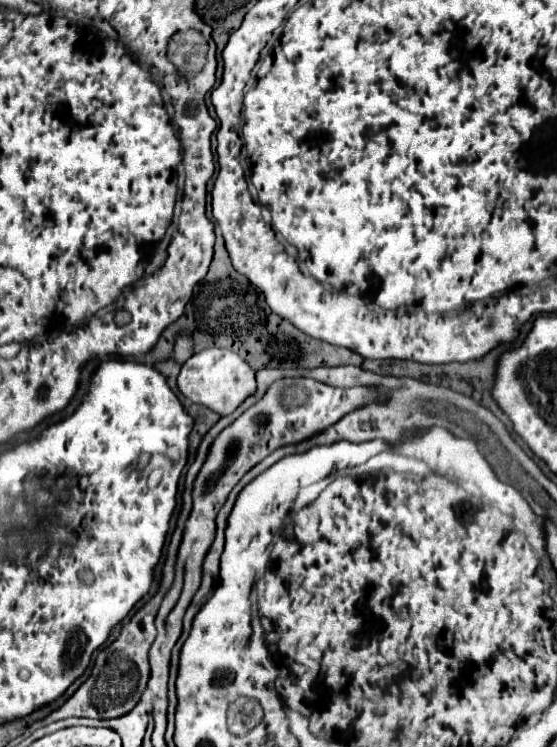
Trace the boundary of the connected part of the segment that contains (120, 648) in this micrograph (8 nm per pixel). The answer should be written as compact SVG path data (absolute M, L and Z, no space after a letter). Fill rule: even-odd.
M163 580L161 590L121 628L121 634L97 654L95 666L91 670L89 680L55 712L51 712L45 720L37 722L35 726L47 726L55 720L61 718L71 718L71 716L85 716L85 718L99 718L99 720L111 720L125 716L135 708L135 704L141 700L141 694L147 688L147 680L151 676L149 670L149 648L157 636L155 628L155 616L161 606L161 600L167 590L167 580Z

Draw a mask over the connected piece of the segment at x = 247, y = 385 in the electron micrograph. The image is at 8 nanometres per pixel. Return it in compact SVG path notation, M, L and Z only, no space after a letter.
M209 348L193 354L183 366L177 378L179 392L195 404L203 404L209 410L217 412L219 416L227 416L239 408L239 404L255 394L255 372L235 354L221 348Z

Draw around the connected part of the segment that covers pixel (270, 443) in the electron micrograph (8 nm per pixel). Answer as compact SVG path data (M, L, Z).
M283 378L269 386L267 394L243 412L229 428L225 428L219 438L213 442L209 456L195 478L193 486L193 512L185 526L185 534L207 534L207 530L215 532L215 516L219 508L225 504L233 486L263 458L267 458L273 450L303 442L323 428L339 422L347 412L355 408L363 408L379 400L377 388L333 388L323 382L311 378Z

